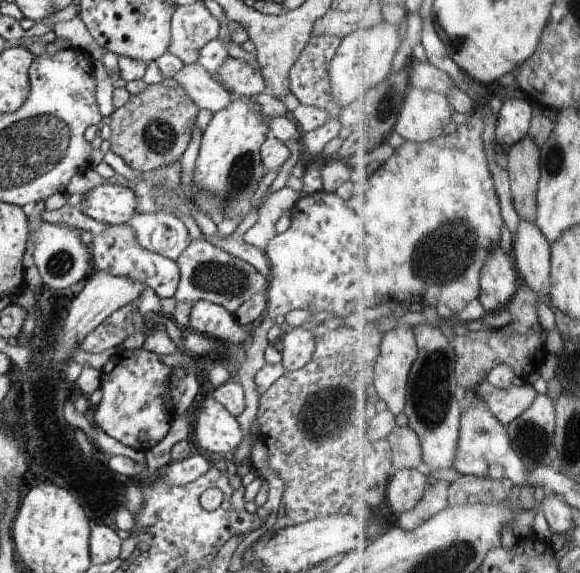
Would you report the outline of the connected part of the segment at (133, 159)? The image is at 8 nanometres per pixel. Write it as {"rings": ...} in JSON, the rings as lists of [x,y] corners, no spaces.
{"rings":[[[150,84],[142,93],[130,96],[130,99],[115,109],[107,118],[112,133],[110,135],[110,148],[116,155],[124,159],[126,165],[138,171],[154,171],[158,167],[164,167],[179,161],[184,151],[188,147],[188,142],[192,135],[192,128],[196,122],[199,109],[190,101],[190,97],[185,89],[178,84],[178,87],[166,87],[166,85]]]}

